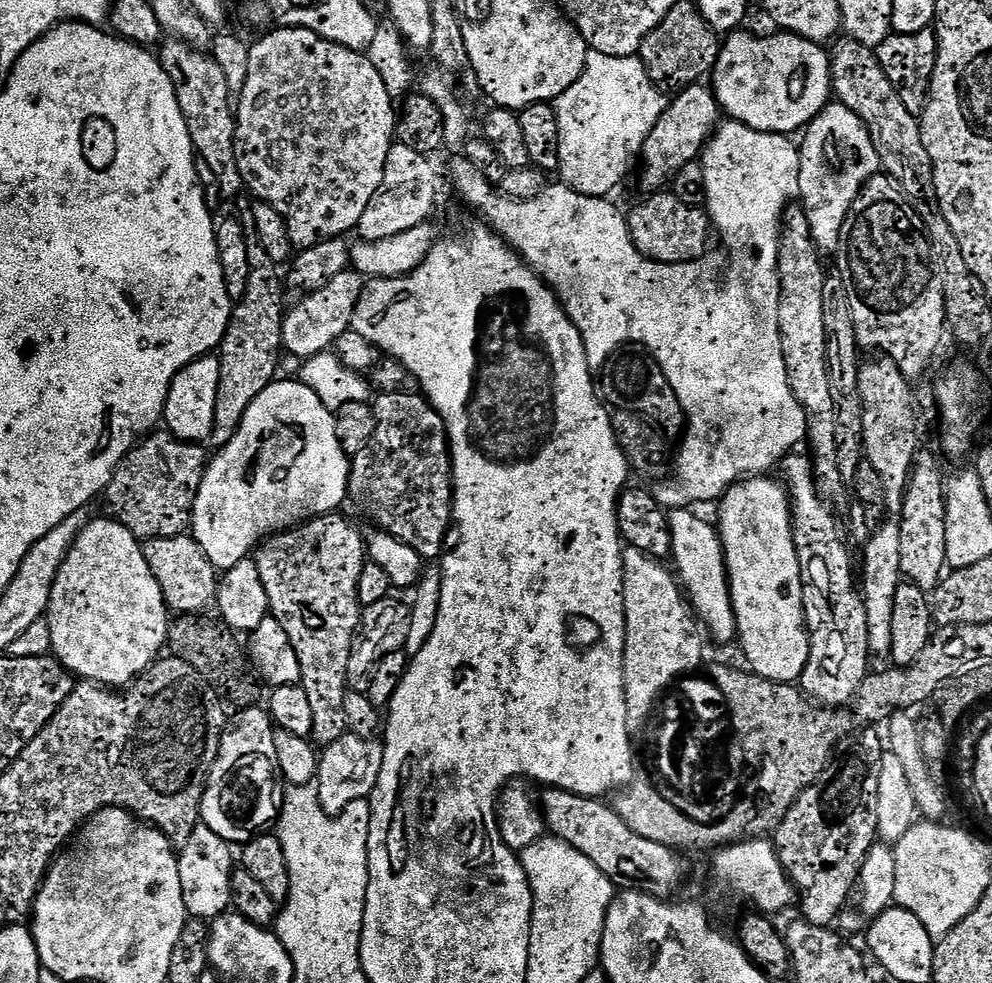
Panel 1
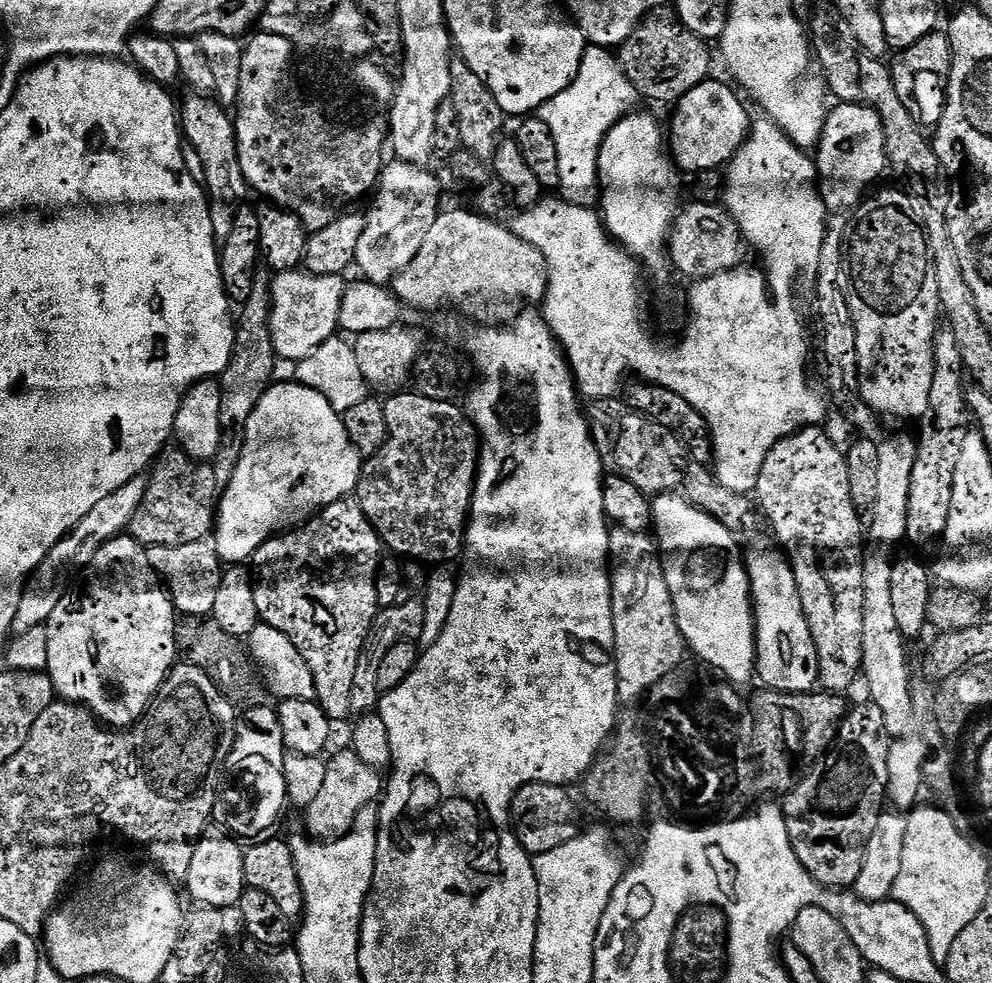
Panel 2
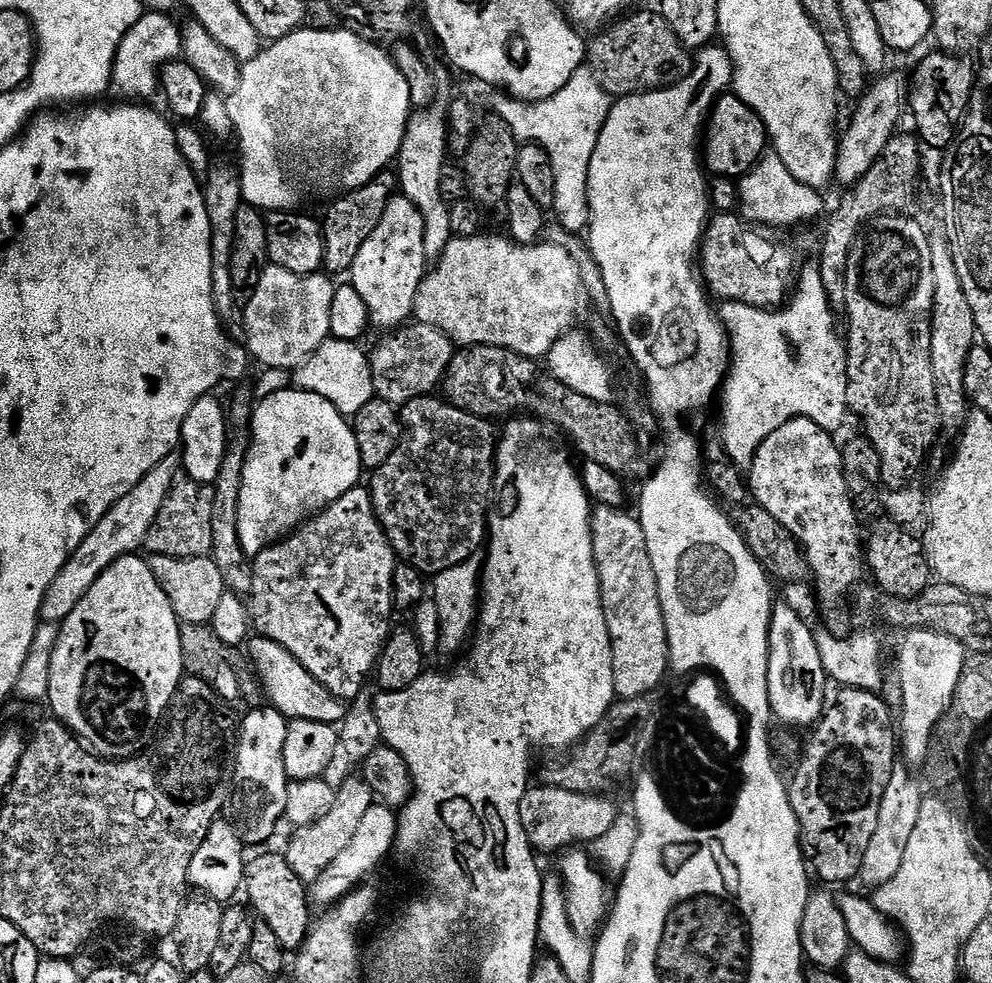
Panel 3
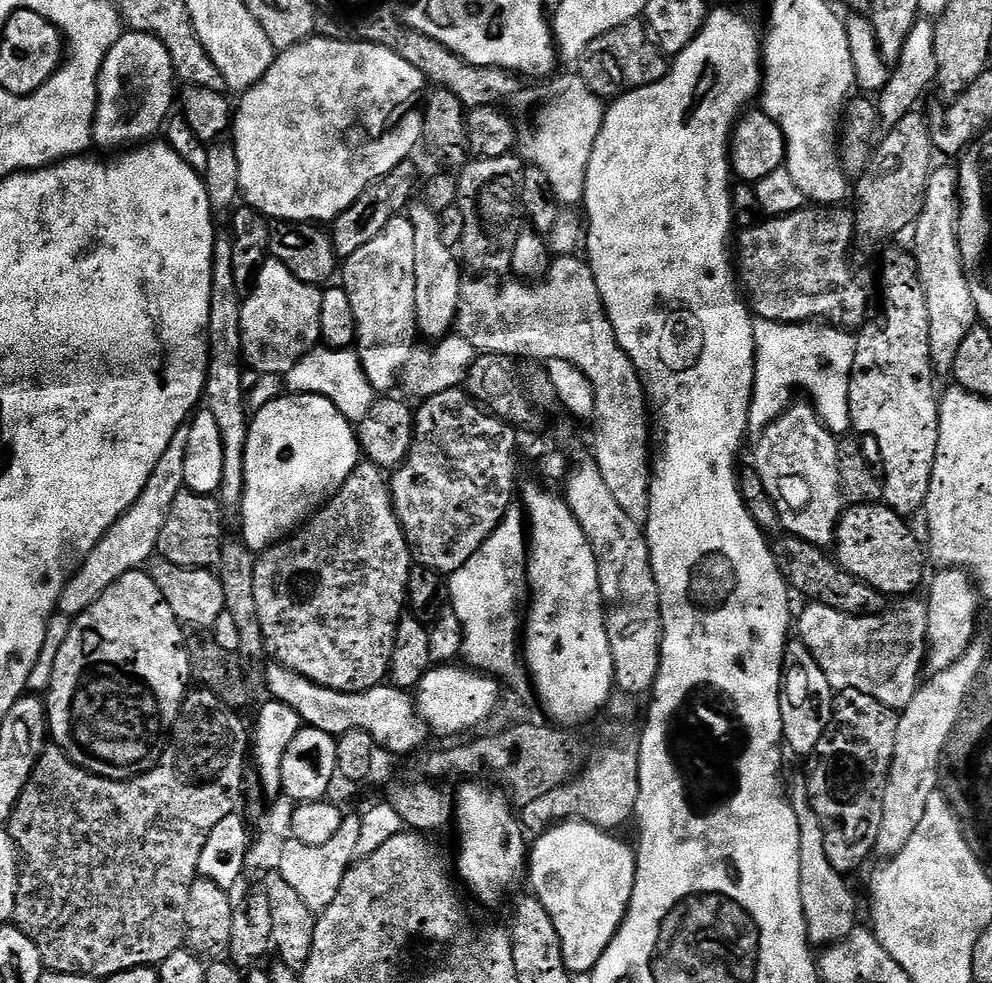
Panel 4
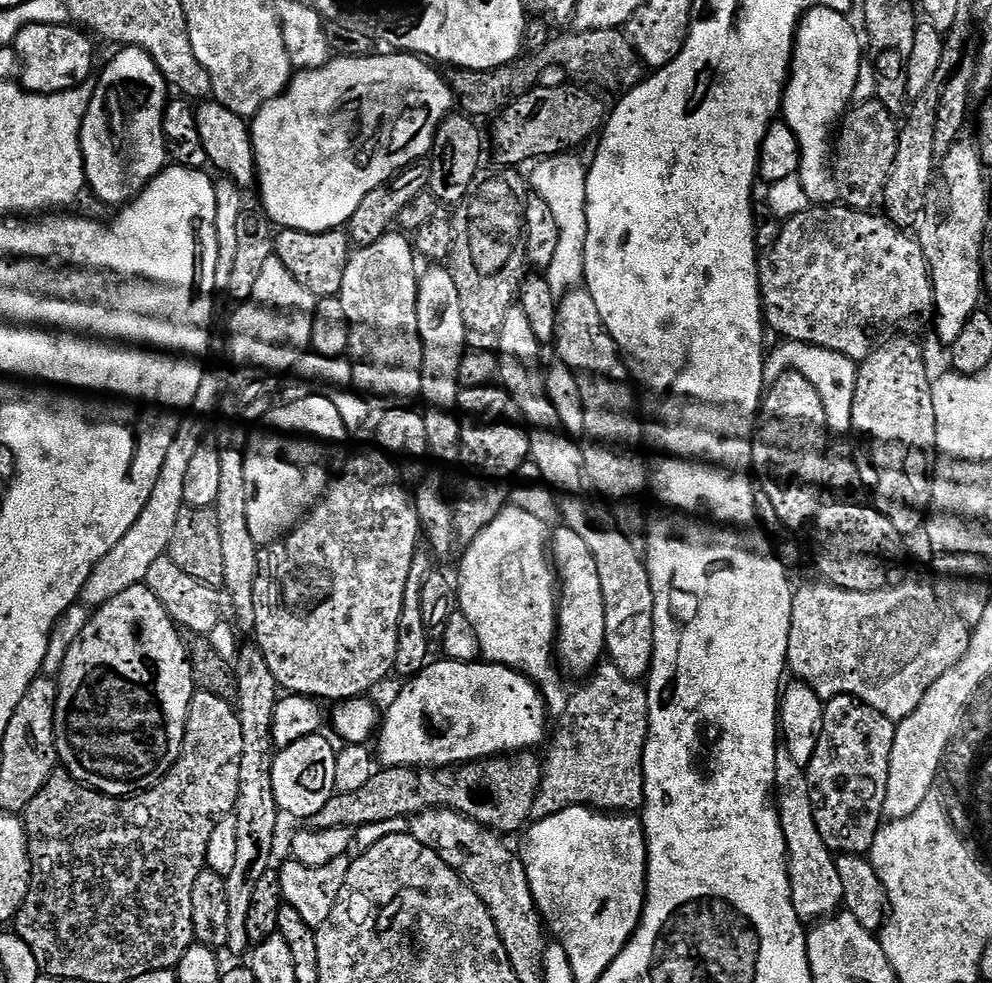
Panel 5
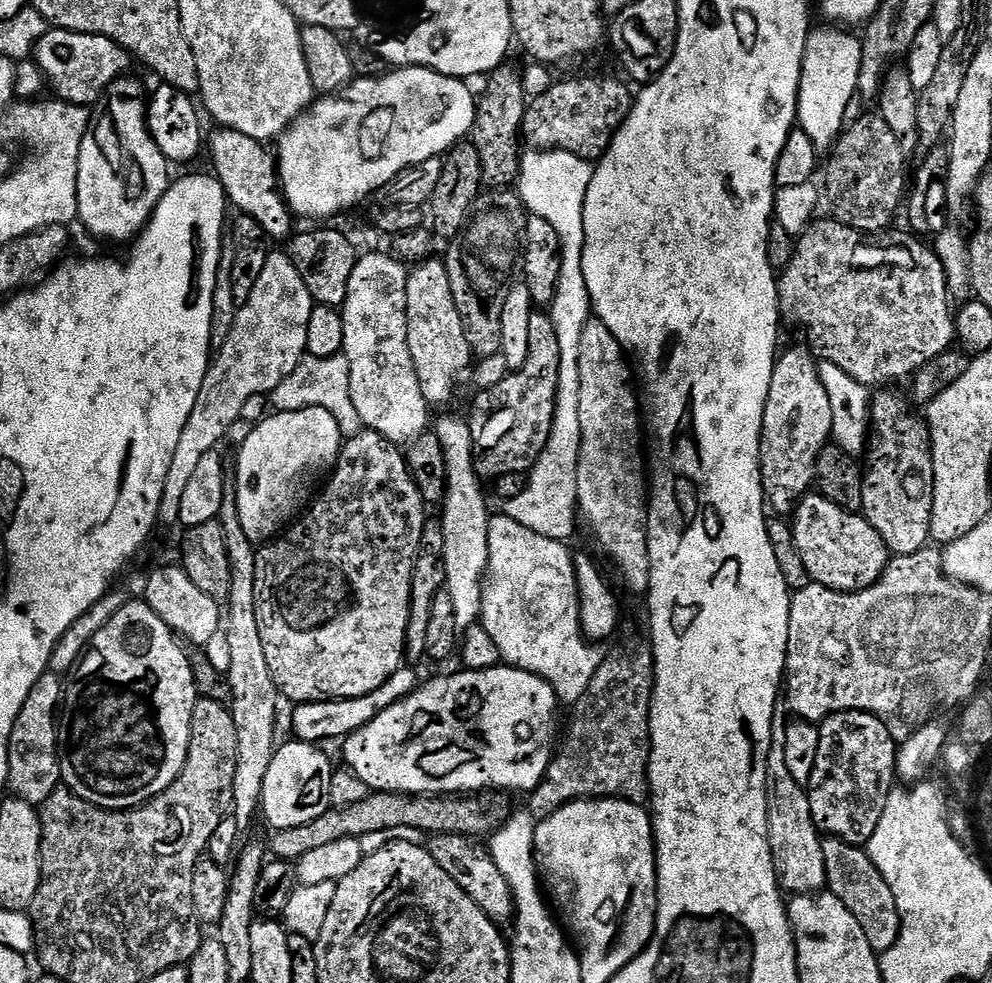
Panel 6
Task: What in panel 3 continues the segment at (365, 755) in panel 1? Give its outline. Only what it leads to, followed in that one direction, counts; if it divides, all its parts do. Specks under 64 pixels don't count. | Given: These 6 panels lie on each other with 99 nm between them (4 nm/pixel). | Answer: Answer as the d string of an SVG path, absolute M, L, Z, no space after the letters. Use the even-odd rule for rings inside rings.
M363 778L348 780L344 785L339 785L330 810L322 814L318 822L293 831L292 841L288 844L288 850L286 849L286 857L293 874L305 882L315 882L326 870L326 866L330 866L330 862L334 862L334 858L338 858L338 854L342 854L342 850L346 850L346 846L354 842L354 834L358 834L358 826L372 803L372 791Z

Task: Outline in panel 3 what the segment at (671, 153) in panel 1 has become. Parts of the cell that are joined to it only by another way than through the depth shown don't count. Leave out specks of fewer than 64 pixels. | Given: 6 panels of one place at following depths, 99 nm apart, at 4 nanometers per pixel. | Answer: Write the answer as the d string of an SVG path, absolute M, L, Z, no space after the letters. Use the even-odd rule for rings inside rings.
M725 94L716 101L706 121L702 160L713 177L743 178L760 161L760 157L765 155L769 144L768 132L755 110L746 106L742 98L734 94Z

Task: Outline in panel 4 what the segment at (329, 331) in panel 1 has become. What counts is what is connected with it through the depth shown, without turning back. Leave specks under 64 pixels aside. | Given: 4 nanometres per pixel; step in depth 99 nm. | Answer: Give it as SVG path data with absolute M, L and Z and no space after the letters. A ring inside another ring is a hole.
M269 258L262 266L262 274L258 274L256 287L242 300L242 350L245 361L259 373L286 374L306 353L321 343L321 322L322 291L315 284L294 278L282 262Z

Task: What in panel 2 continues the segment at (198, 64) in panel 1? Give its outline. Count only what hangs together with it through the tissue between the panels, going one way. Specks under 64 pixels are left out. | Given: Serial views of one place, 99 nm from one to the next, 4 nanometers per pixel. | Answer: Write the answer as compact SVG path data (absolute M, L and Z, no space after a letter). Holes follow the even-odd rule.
M208 94L190 95L192 96L184 100L184 108L182 104L179 109L178 123L187 147L191 151L193 148L197 158L200 159L200 168L204 171L202 184L210 201L214 234L217 241L223 242L236 221L234 209L241 203L239 200L243 198L244 192L246 193L242 166L238 162L236 149L236 125L229 109L219 100Z

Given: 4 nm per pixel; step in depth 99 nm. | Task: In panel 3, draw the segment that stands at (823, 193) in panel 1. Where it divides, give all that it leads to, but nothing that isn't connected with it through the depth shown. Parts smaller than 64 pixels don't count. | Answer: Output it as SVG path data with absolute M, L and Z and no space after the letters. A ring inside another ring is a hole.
M884 74L880 80L871 85L864 95L859 97L856 113L848 124L848 129L839 137L837 146L837 164L835 179L844 183L844 186L851 186L861 180L878 162L882 150L886 150L888 141L897 135L900 124L900 115L906 112L906 80L900 76L888 76Z

